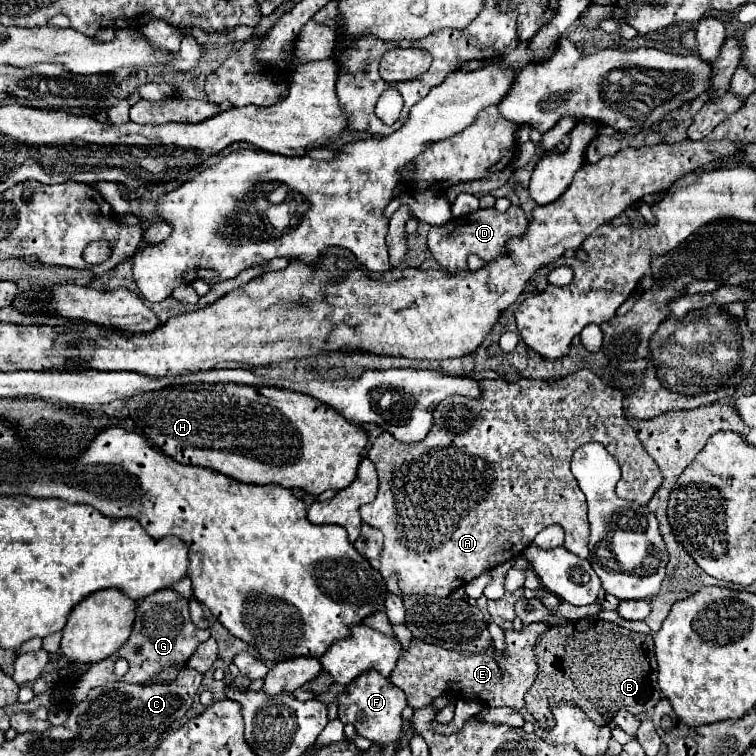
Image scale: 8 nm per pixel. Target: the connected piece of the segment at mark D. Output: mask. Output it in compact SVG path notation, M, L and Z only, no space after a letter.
M510 206L504 214L498 212L496 208L490 210L476 210L472 214L452 218L444 226L434 226L428 234L428 250L432 252L434 260L450 274L458 272L468 272L468 256L476 254L484 262L492 262L500 256L508 256L506 244L512 238L522 238L526 232L528 218L520 206Z

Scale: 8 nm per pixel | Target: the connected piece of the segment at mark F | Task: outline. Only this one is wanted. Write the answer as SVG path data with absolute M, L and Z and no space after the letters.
M376 670L370 674L360 674L346 690L338 696L338 718L344 724L354 724L356 732L374 744L386 746L396 744L402 736L402 710L406 708L406 696L400 688L396 688L388 678L382 678Z

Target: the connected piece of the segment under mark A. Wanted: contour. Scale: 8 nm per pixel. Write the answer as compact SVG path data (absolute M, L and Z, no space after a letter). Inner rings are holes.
M582 370L582 372L572 372L560 380L518 380L518 382L508 382L502 378L496 380L480 380L480 390L482 396L480 398L468 398L468 396L448 396L444 398L436 408L434 408L434 422L430 432L426 434L424 440L420 442L400 442L396 440L390 432L382 432L370 446L368 458L374 462L376 470L378 470L378 494L374 498L374 502L364 504L360 508L360 516L362 522L378 528L384 534L384 550L380 554L380 572L384 578L396 576L398 578L398 586L404 594L434 594L434 596L448 596L454 588L466 586L470 580L478 578L482 572L486 572L488 568L496 568L498 564L504 564L508 560L518 558L526 546L532 544L534 536L550 526L550 524L560 524L566 532L566 542L564 546L574 552L580 558L588 558L588 538L590 538L590 524L588 524L587 503L584 500L584 494L580 492L576 478L570 474L570 458L574 454L576 448L580 448L582 444L588 442L602 442L604 448L618 460L620 468L622 468L622 478L618 482L618 496L630 502L638 502L638 504L648 504L648 500L654 496L654 492L658 490L658 486L662 484L662 474L658 470L658 464L654 462L654 458L642 448L642 442L636 434L636 430L632 426L626 424L626 416L622 412L622 390L608 386L606 382L602 382L594 372L590 370Z

